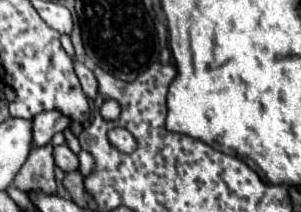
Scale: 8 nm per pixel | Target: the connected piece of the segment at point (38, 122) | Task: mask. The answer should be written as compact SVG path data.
M38 114L32 118L32 148L46 146L56 132L62 132L68 126L68 118L62 114Z

